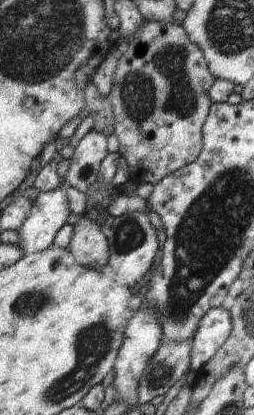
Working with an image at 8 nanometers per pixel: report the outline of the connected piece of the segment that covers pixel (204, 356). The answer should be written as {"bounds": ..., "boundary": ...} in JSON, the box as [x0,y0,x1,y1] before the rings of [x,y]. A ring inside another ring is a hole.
{"bounds":[188,307,231,371],"boundary":[[[221,307],[208,310],[196,328],[190,340],[190,359],[188,370],[198,371],[214,354],[218,348],[230,337],[231,321],[229,312]]]}

